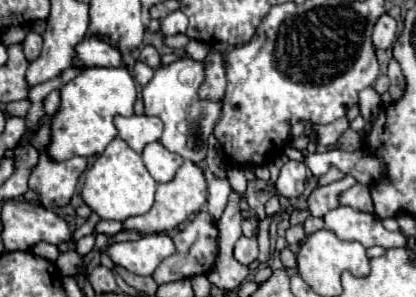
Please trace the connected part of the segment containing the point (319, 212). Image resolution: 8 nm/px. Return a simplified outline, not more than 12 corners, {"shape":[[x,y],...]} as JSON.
{"shape":[[345,176],[309,196],[309,212],[323,218],[337,208],[337,196],[357,180]]}

